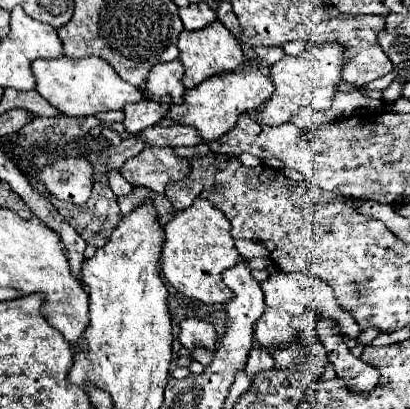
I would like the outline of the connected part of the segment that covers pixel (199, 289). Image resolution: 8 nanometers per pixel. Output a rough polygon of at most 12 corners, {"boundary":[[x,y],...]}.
{"boundary":[[195,199],[165,225],[163,277],[227,303],[241,255],[223,211]]}

